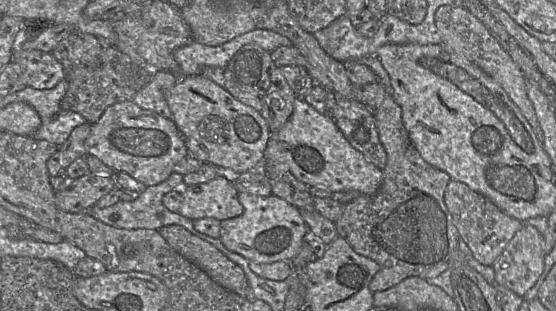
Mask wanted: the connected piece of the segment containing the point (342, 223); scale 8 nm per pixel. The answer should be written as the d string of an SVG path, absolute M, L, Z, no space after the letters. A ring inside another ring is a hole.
M387 94L379 108L372 110L380 141L387 153L387 163L382 170L382 184L375 194L360 195L344 205L344 211L335 223L338 236L344 238L356 253L378 263L379 271L369 284L371 292L374 293L387 290L409 277L424 278L432 268L454 259L459 248L460 235L444 202L450 176L421 157L403 125L401 107L390 94Z

